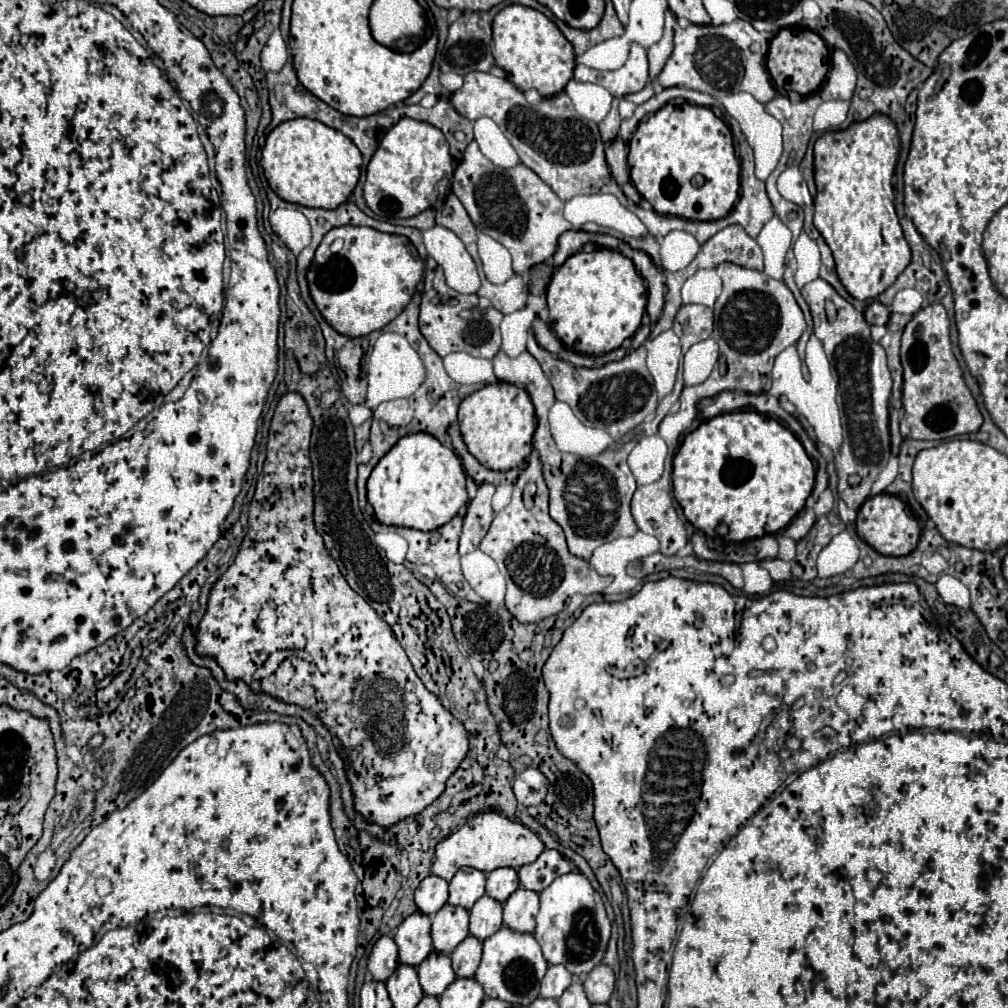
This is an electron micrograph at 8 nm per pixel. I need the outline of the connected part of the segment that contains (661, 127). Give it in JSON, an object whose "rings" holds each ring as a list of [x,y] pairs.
{"rings":[[[668,102],[638,124],[628,144],[630,182],[658,214],[688,220],[720,220],[730,214],[740,190],[740,162],[728,126],[710,108]]]}

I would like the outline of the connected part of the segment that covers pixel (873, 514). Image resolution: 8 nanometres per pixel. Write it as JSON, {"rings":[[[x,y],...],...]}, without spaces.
{"rings":[[[878,494],[870,496],[858,510],[856,518],[856,532],[858,536],[868,542],[878,554],[884,556],[908,556],[914,552],[918,538],[920,538],[920,524],[914,516],[906,512],[906,504],[892,494]]]}

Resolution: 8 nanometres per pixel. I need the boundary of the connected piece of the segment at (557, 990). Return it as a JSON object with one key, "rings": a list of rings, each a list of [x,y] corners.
{"rings":[[[548,966],[548,972],[542,980],[542,990],[540,996],[542,998],[560,998],[562,992],[572,984],[572,974],[562,966]]]}

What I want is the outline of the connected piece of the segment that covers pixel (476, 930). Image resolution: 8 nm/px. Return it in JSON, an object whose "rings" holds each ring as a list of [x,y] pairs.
{"rings":[[[482,896],[470,910],[470,934],[480,942],[502,928],[502,904],[490,896]]]}

